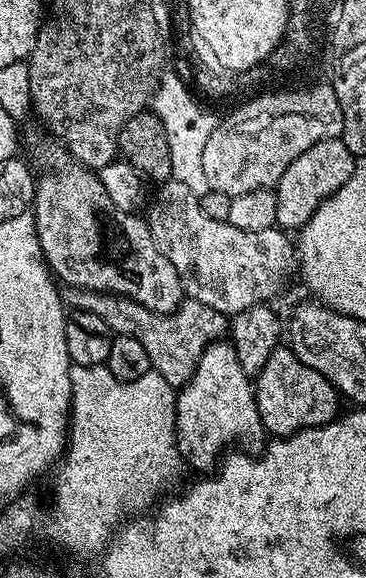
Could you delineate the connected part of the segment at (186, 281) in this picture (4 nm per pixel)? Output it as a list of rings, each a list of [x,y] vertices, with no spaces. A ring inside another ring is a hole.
[[[172,178],[157,190],[150,212],[144,215],[152,241],[156,241],[156,249],[172,261],[183,292],[200,301],[200,305],[232,317],[253,303],[270,301],[289,281],[290,274],[295,274],[296,247],[285,230],[272,226],[263,231],[245,231],[226,221],[207,217],[192,189]]]

